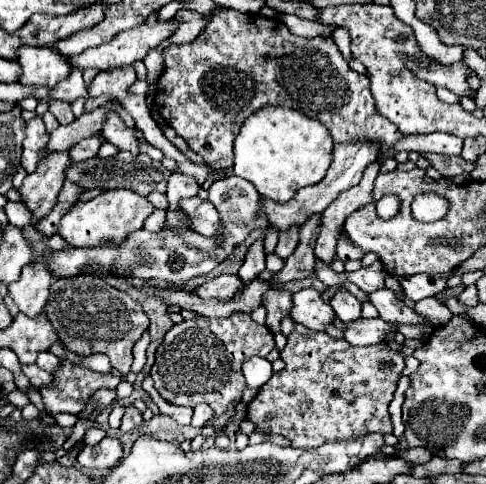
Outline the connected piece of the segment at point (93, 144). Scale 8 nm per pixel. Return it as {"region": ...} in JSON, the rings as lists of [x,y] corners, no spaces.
{"region":[[[92,135],[92,137],[88,137],[88,139],[84,139],[84,141],[70,147],[70,151],[68,151],[70,159],[76,163],[76,161],[86,161],[90,157],[96,157],[100,145],[102,145],[102,141],[96,135]]]}

